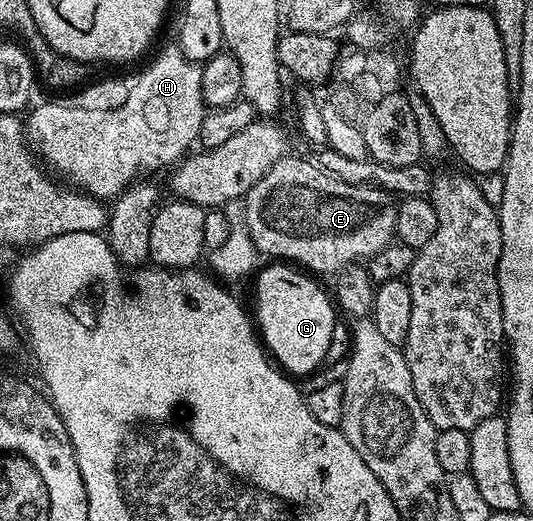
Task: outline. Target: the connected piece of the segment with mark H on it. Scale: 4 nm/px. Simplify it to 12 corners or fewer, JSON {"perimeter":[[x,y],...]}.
{"perimeter":[[201,64],[145,71],[37,102],[33,152],[115,200],[199,140]]}

